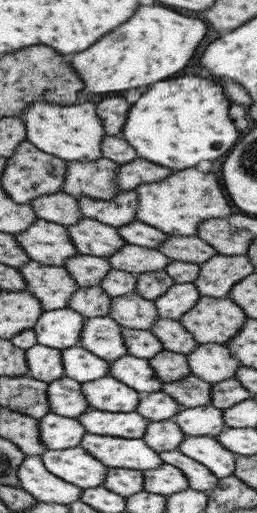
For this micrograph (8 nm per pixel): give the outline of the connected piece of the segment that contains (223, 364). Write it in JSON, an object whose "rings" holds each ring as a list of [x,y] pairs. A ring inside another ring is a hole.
{"rings":[[[198,343],[196,349],[185,357],[190,374],[210,384],[234,378],[234,371],[240,367],[240,362],[228,352],[228,348],[216,343]]]}

